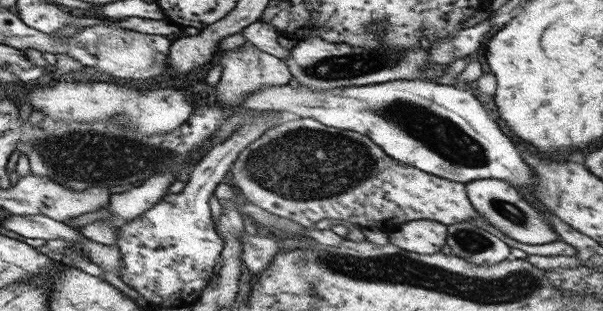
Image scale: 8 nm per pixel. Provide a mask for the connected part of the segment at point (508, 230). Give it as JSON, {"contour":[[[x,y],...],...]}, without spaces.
{"contour":[[[483,178],[466,182],[464,187],[469,204],[487,224],[505,236],[526,245],[547,244],[558,240],[556,233],[548,226],[547,218],[521,198],[517,189],[510,184],[493,178]]]}

